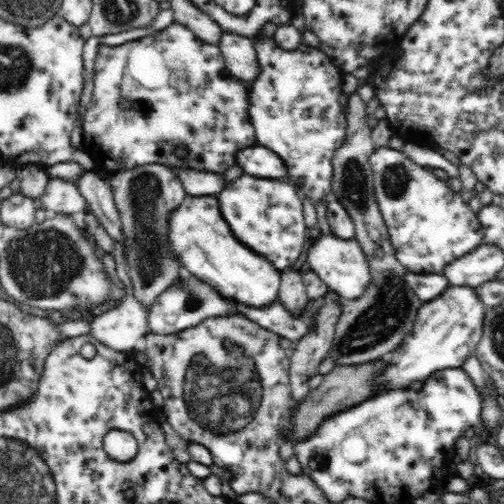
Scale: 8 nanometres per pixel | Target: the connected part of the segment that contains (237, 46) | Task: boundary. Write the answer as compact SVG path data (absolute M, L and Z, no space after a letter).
M222 32L218 47L223 54L227 69L249 86L260 74L256 49L252 38L233 32Z

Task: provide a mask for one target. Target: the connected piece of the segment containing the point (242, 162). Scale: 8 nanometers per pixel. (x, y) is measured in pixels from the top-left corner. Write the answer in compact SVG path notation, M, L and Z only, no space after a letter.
M256 144L243 148L236 153L236 164L253 177L288 180L288 167L284 161L265 146Z

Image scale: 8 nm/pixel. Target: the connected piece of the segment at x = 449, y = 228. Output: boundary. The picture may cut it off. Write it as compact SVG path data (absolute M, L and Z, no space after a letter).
M388 146L376 149L371 154L369 163L373 172L376 201L388 227L388 236L394 247L395 257L407 270L416 274L441 273L445 266L472 252L483 242L483 226L476 212L464 202L460 193L454 191L449 181L438 179L430 171L426 171L426 167L414 163L402 151Z

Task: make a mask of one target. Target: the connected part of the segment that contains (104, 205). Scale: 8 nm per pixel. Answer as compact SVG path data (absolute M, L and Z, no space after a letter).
M90 170L82 173L81 177L72 183L75 184L80 194L86 199L88 209L107 230L110 238L124 245L120 213L116 208L114 193L107 180L97 175L96 171Z

